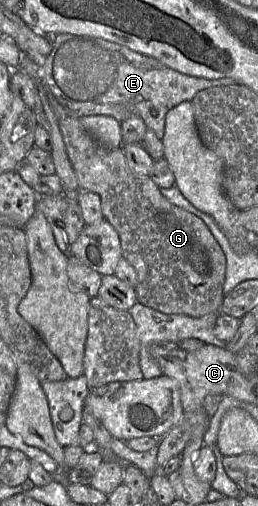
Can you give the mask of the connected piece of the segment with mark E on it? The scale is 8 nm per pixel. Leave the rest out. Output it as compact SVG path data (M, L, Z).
M58 33L52 44L51 53L43 60L36 61L40 63L42 79L67 114L74 117L107 115L120 123L131 116L139 116L147 129L152 130L160 140L165 132L165 116L170 109L181 102L191 102L199 91L206 88L239 84L232 78L206 79L189 76L151 57L101 38Z

